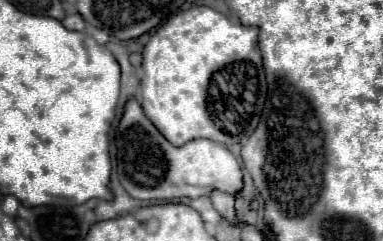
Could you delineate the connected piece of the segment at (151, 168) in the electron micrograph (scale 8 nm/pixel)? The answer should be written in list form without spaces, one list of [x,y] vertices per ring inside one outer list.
[[[129,100],[119,122],[117,134],[117,178],[137,200],[173,200],[173,198],[199,198],[209,196],[213,190],[227,192],[237,198],[243,190],[243,172],[239,160],[219,142],[197,138],[177,148],[151,124],[137,100]]]

